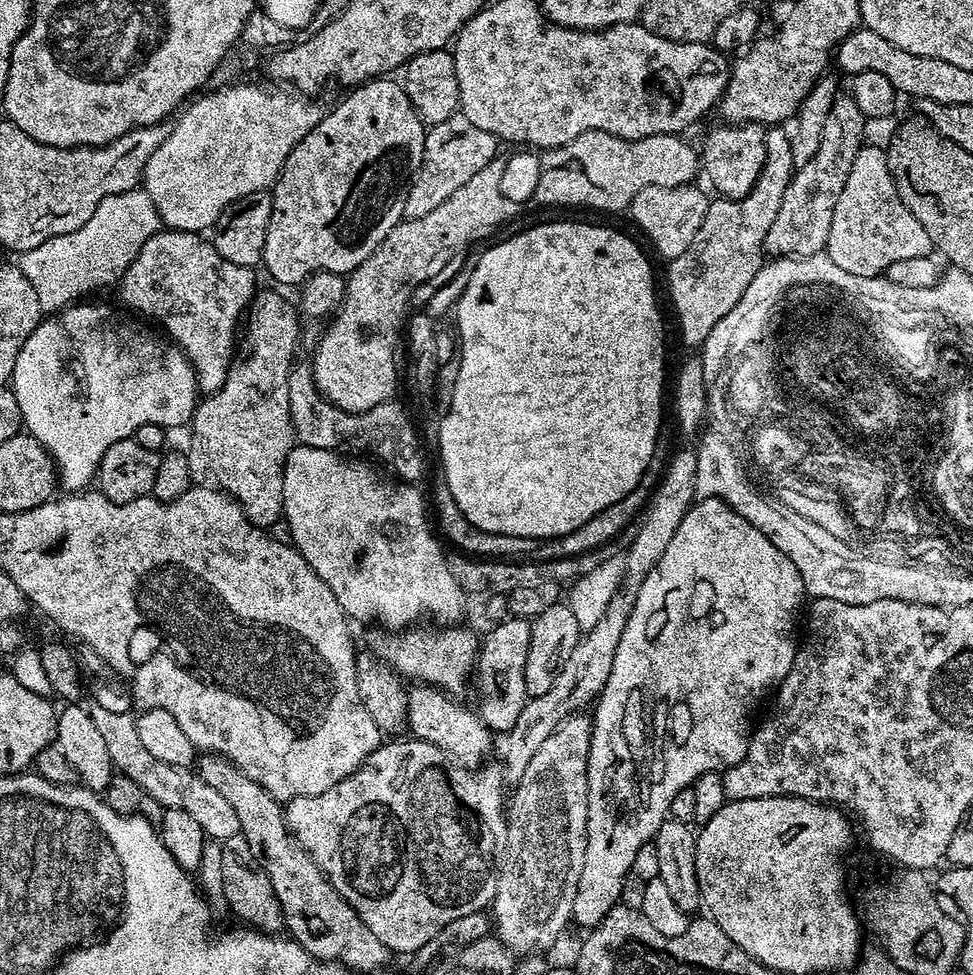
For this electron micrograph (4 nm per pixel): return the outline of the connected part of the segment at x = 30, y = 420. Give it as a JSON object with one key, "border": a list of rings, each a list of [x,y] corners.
{"border":[[[73,303],[59,314],[52,314],[41,319],[40,324],[32,331],[30,338],[22,346],[22,350],[18,354],[18,362],[14,362],[14,374],[10,381],[11,390],[18,398],[18,404],[22,410],[23,427],[26,429],[27,435],[33,436],[52,455],[58,469],[59,483],[63,487],[65,484],[68,487],[65,489],[72,494],[87,489],[91,485],[88,483],[91,480],[93,483],[97,479],[102,458],[106,454],[106,450],[110,450],[110,446],[114,446],[114,442],[135,437],[139,428],[147,424],[167,425],[168,420],[173,420],[176,424],[187,425],[191,421],[198,403],[196,372],[193,370],[191,362],[186,358],[186,354],[178,345],[165,338],[159,331],[156,331],[157,333],[151,332],[150,329],[143,328],[140,324],[127,324],[124,320],[115,320],[116,312],[108,304],[86,303]]]}

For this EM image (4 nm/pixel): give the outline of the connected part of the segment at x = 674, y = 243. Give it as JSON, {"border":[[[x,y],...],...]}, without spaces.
{"border":[[[683,184],[677,188],[646,186],[646,190],[638,190],[638,194],[634,194],[630,215],[636,219],[637,226],[652,239],[653,246],[665,256],[665,261],[671,262],[678,258],[696,241],[698,230],[706,218],[710,196],[707,191],[704,193],[696,187],[692,184]]]}

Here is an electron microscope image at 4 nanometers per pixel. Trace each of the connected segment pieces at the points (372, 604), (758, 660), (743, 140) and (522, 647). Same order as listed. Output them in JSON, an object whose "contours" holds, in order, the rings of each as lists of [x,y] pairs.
{"contours":[[[[294,446],[290,450],[284,467],[282,520],[288,523],[290,540],[296,551],[306,558],[318,578],[330,586],[342,610],[353,621],[377,620],[384,630],[407,629],[420,622],[416,620],[423,616],[433,616],[444,626],[463,621],[460,619],[464,616],[466,593],[454,574],[450,574],[445,545],[434,531],[429,509],[428,512],[424,509],[423,494],[416,489],[415,483],[401,482],[391,475],[383,476],[379,467],[371,468],[356,460],[359,459],[317,448]]],[[[717,496],[699,499],[685,514],[681,524],[674,532],[670,544],[661,558],[644,577],[644,581],[635,591],[636,601],[629,621],[618,642],[614,656],[613,669],[609,680],[595,701],[594,719],[592,722],[592,741],[590,742],[590,758],[588,759],[588,841],[586,842],[586,862],[582,866],[582,878],[578,878],[577,901],[592,900],[593,925],[602,922],[610,909],[620,903],[624,879],[631,873],[634,858],[642,846],[655,837],[656,831],[662,827],[670,816],[670,802],[674,802],[674,794],[683,788],[691,788],[693,782],[707,772],[720,772],[721,769],[733,768],[742,762],[748,753],[750,727],[748,719],[752,711],[771,697],[774,690],[779,689],[781,682],[790,674],[796,661],[796,619],[800,616],[800,607],[806,604],[804,583],[794,567],[794,562],[758,530],[746,518],[742,518],[732,507],[719,500]]],[[[728,124],[709,134],[702,148],[702,168],[708,171],[711,191],[725,200],[742,200],[749,196],[767,162],[766,128],[762,124]]],[[[505,618],[489,628],[488,637],[483,637],[480,655],[476,657],[474,676],[477,681],[480,679],[480,696],[484,699],[478,707],[480,720],[499,734],[515,726],[530,699],[526,690],[526,654],[530,654],[532,625],[527,619]]]]}

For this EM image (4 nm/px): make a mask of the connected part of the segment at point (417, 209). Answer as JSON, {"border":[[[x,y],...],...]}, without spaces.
{"border":[[[457,114],[446,118],[446,122],[438,122],[431,125],[424,134],[424,153],[420,163],[420,171],[416,173],[413,181],[408,186],[406,202],[404,203],[404,219],[413,220],[414,218],[423,218],[430,214],[430,210],[435,210],[454,194],[482,166],[486,166],[491,160],[497,159],[498,141],[495,136],[486,134],[486,130],[478,130],[470,118],[462,114]]]}

